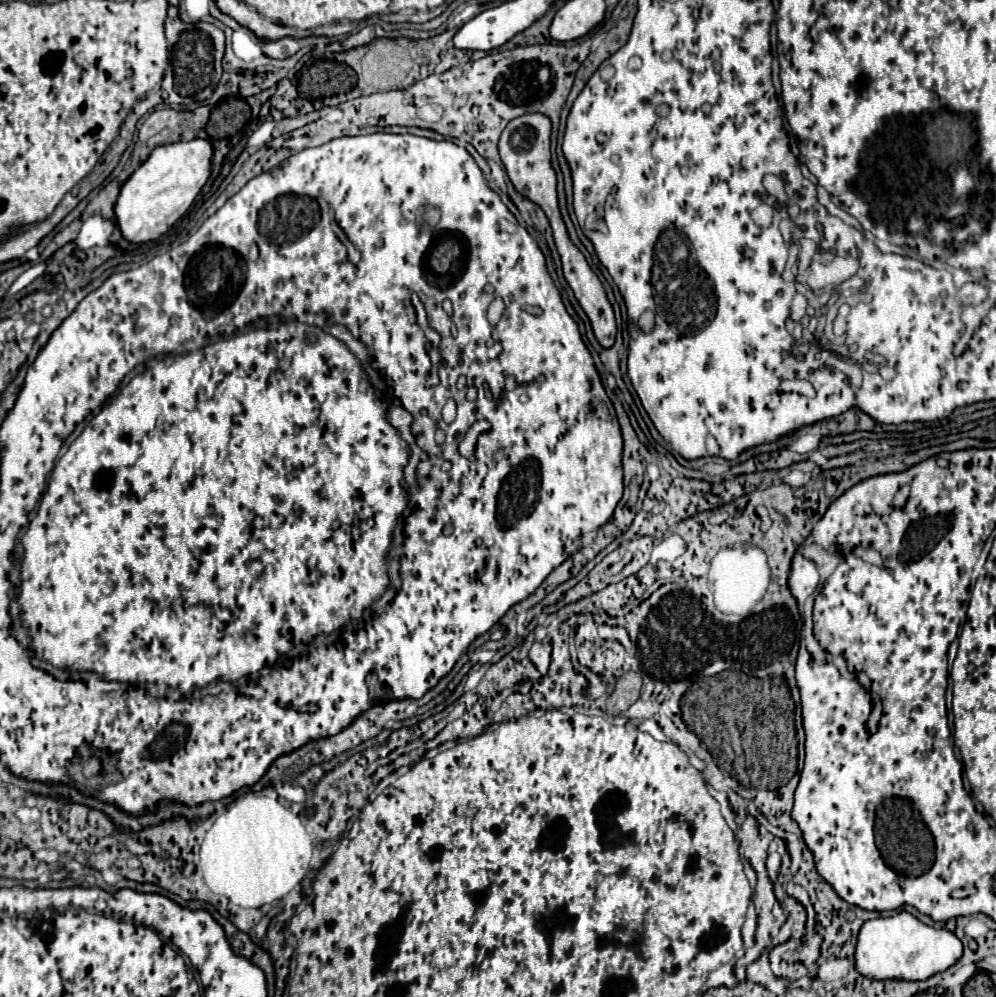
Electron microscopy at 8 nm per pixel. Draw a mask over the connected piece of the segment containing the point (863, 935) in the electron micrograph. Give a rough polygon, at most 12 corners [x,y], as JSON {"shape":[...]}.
{"shape":[[909,912],[867,920],[863,976],[925,980],[963,954],[961,940]]}

